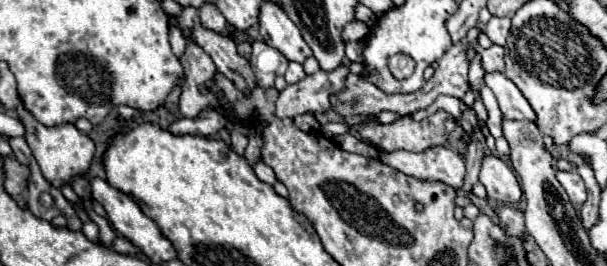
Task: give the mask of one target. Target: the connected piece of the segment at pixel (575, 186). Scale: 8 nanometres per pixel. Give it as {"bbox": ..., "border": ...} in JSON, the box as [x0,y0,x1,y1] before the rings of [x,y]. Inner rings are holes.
{"bbox":[559,172,587,204],"border":[[[559,172],[559,182],[573,204],[583,204],[587,200],[585,184],[577,172]]]}

